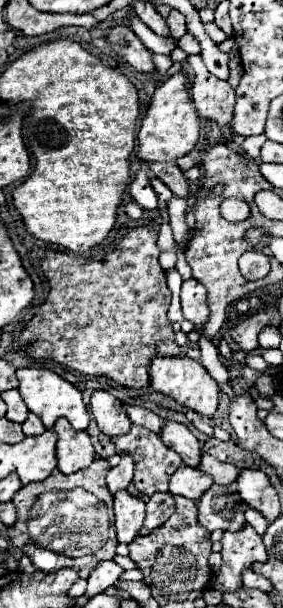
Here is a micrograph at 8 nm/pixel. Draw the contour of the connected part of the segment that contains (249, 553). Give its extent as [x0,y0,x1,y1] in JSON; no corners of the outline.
[212,525,266,591]

